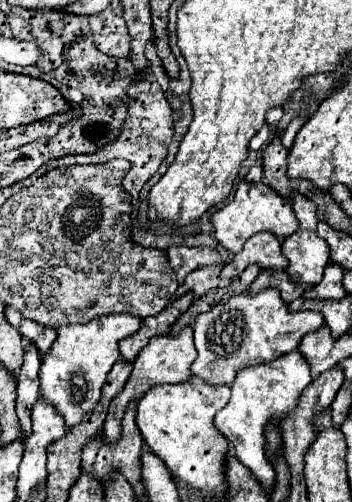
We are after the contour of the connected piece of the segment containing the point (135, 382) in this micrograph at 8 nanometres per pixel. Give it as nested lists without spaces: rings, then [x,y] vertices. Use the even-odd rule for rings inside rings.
[[[187,326],[185,330],[181,330],[177,336],[171,334],[161,334],[153,340],[149,340],[149,344],[137,354],[135,362],[133,362],[133,372],[125,384],[125,388],[111,400],[109,404],[109,412],[105,418],[105,438],[107,440],[117,440],[117,436],[121,436],[121,418],[125,414],[125,408],[129,404],[129,400],[139,400],[151,386],[155,384],[179,384],[179,382],[187,382],[191,376],[191,364],[197,358],[195,346],[193,346],[193,328]]]

